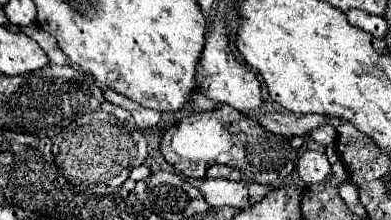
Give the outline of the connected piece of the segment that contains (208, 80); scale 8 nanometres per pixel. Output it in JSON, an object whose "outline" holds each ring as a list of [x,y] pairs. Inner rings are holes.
{"outline":[[[220,20],[214,22],[212,32],[206,36],[206,44],[204,44],[200,62],[196,66],[196,90],[200,90],[206,98],[210,98],[214,102],[230,104],[232,108],[236,108],[240,112],[256,112],[264,104],[260,82],[256,80],[256,74],[232,56],[232,52],[228,48],[228,30],[226,30],[224,22],[220,22]]]}

